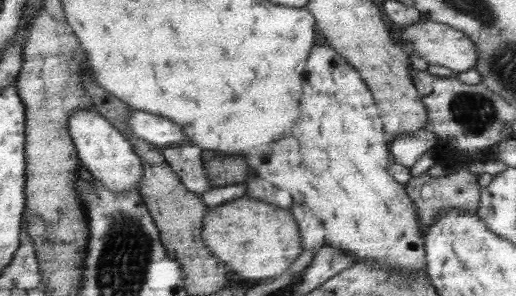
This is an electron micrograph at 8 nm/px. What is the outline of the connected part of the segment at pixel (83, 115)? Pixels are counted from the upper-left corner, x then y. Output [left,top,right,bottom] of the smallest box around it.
[70,109,143,193]

